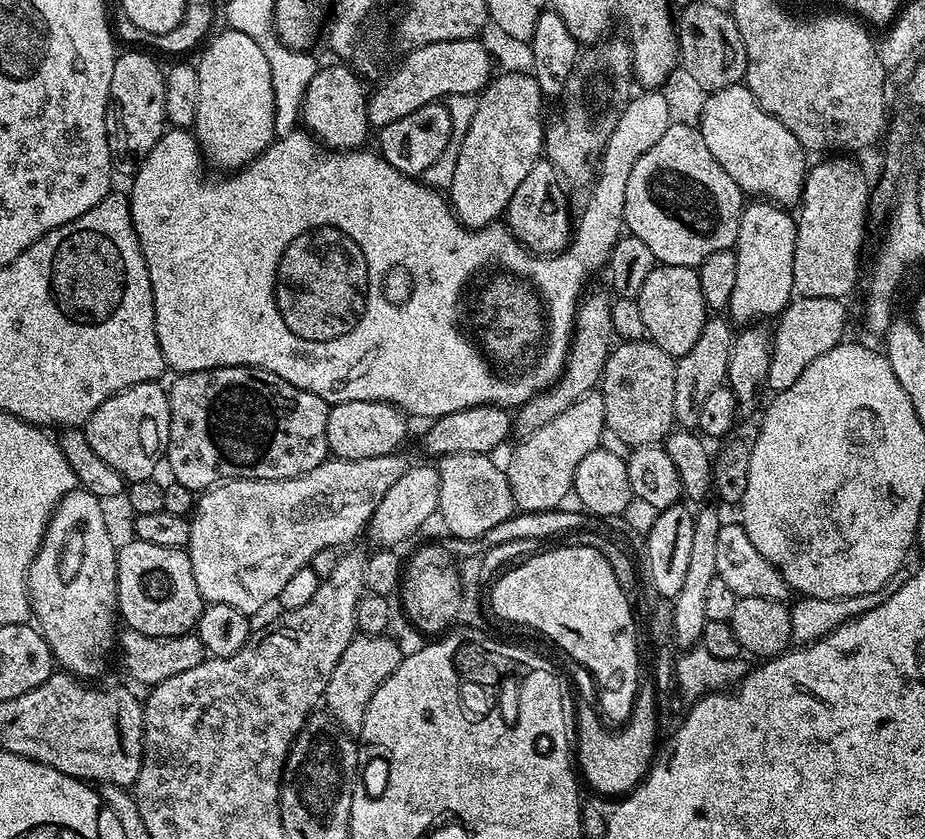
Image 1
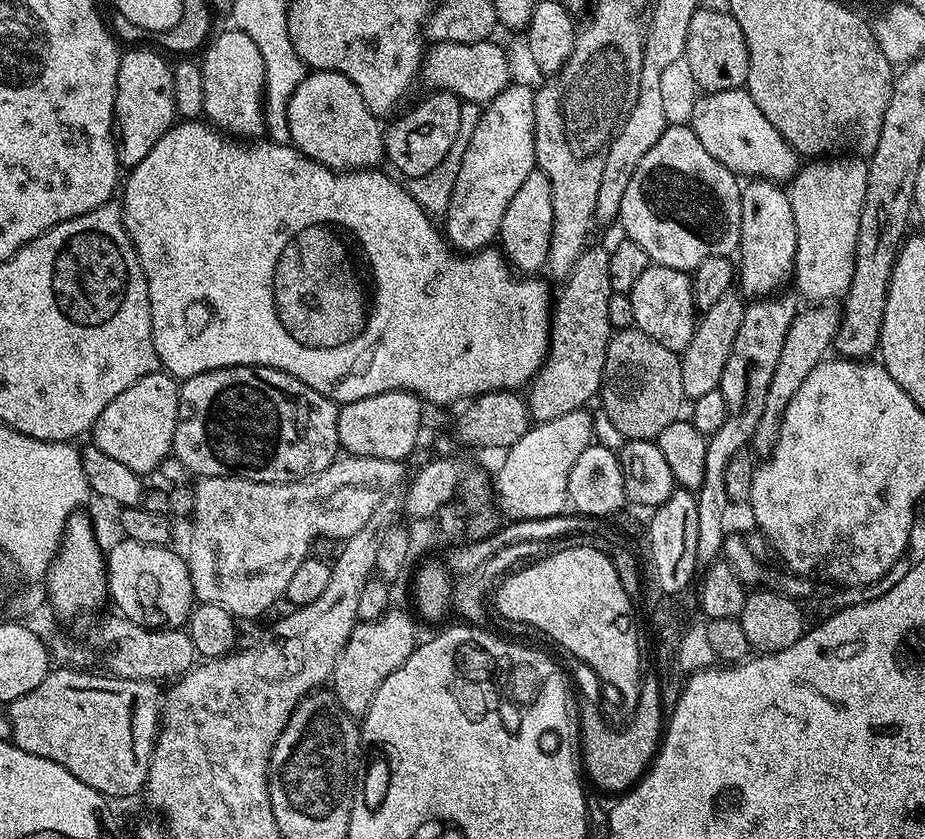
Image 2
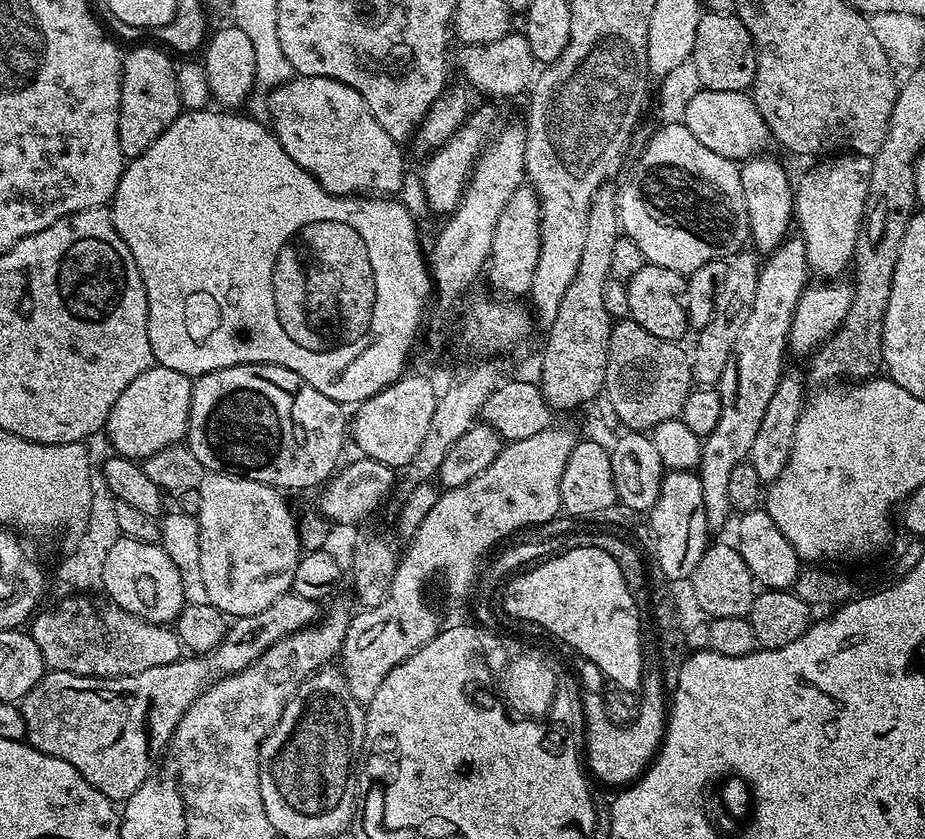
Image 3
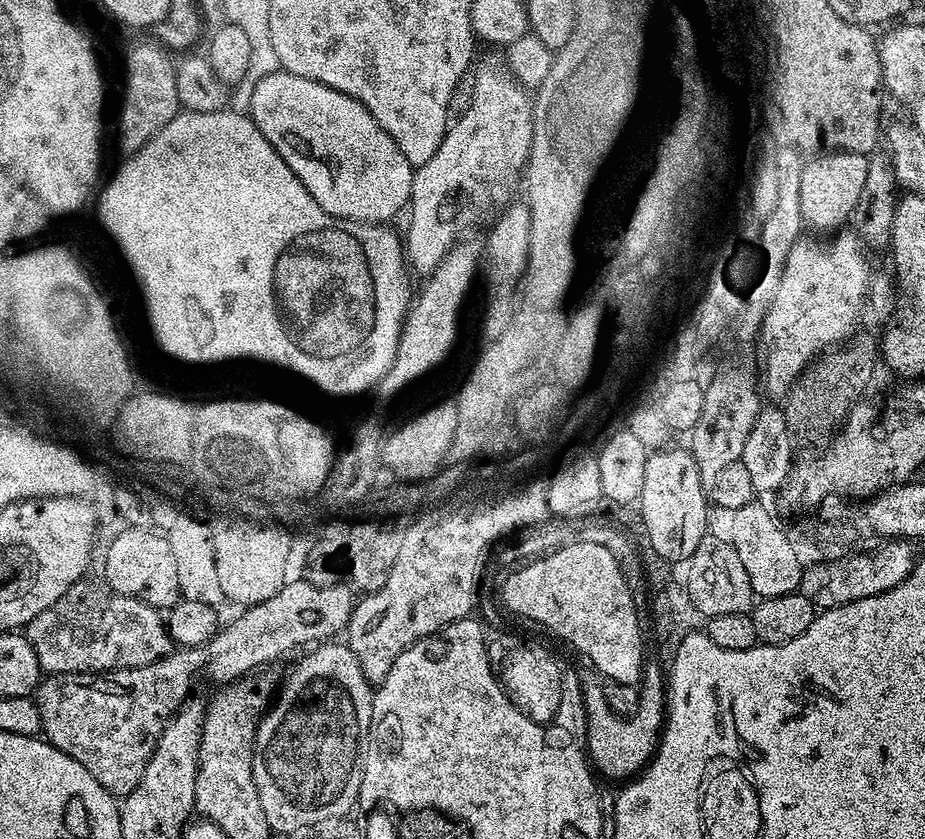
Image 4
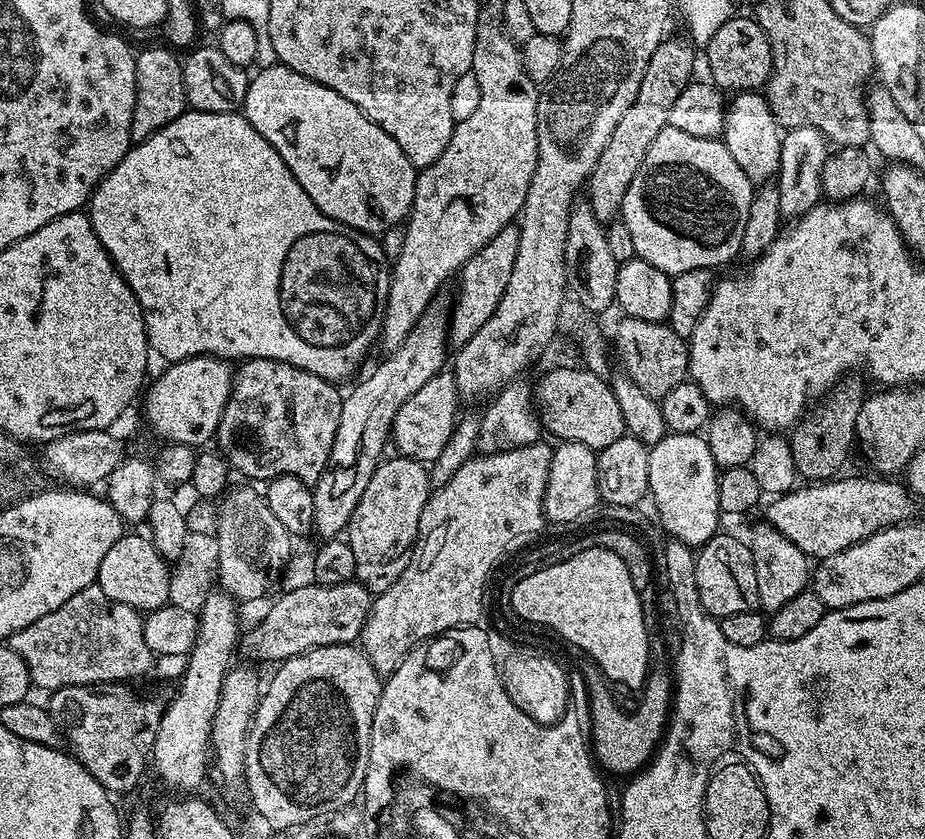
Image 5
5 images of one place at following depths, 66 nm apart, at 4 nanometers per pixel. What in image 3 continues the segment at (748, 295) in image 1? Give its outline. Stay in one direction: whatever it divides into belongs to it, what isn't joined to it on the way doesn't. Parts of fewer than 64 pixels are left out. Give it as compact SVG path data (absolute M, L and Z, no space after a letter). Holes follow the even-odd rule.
M757 154L740 164L742 198L746 198L746 218L750 244L757 253L773 252L789 235L794 224L794 184L788 181L788 172L769 154Z

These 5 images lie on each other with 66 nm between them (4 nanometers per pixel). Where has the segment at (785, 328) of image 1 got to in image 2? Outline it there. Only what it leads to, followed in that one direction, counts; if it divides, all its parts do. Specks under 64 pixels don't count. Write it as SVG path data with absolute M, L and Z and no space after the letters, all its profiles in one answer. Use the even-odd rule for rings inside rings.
M818 304L808 306L810 308L801 309L791 323L790 330L787 331L786 340L782 346L781 357L778 358L777 369L774 370L772 382L767 390L765 409L759 419L755 434L752 435L753 451L761 456L767 456L772 452L780 433L780 422L784 415L785 408L789 404L789 399L798 392L799 386L809 376L814 366L820 364L825 359L835 341L836 332L840 328L839 309L832 308L830 304Z

